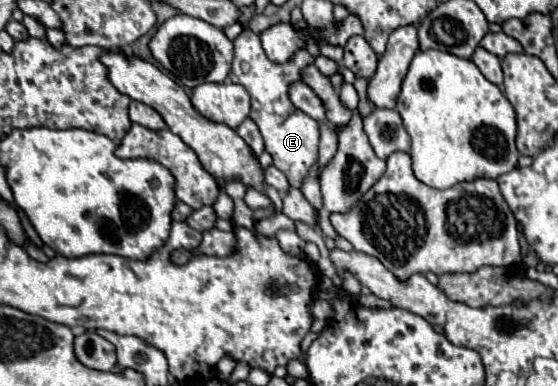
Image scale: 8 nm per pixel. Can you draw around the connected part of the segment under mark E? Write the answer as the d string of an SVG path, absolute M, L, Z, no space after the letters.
M244 29L238 39L234 39L234 61L228 79L232 83L246 87L246 91L250 93L252 97L250 117L260 127L266 151L272 155L274 165L288 177L292 187L302 185L310 167L318 159L318 139L320 139L318 121L294 109L294 105L288 99L288 87L294 81L300 81L300 71L310 63L314 63L314 57L306 49L298 49L294 61L290 63L284 65L272 63L262 49L260 37L248 29Z

